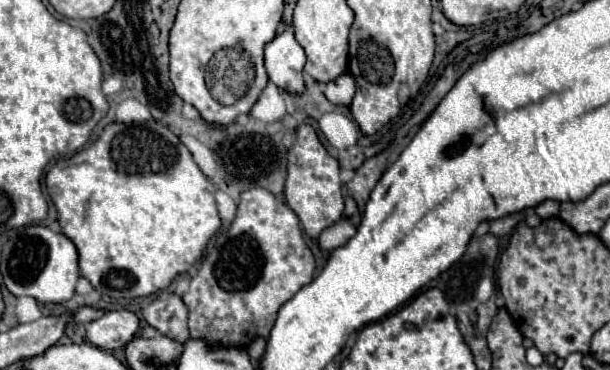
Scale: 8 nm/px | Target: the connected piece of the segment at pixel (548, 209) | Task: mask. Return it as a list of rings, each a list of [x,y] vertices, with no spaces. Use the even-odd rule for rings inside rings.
[[[546,200],[546,202],[542,202],[542,204],[536,208],[536,214],[538,214],[540,218],[554,218],[554,216],[558,216],[558,210],[560,210],[560,204],[558,204],[558,202]]]

